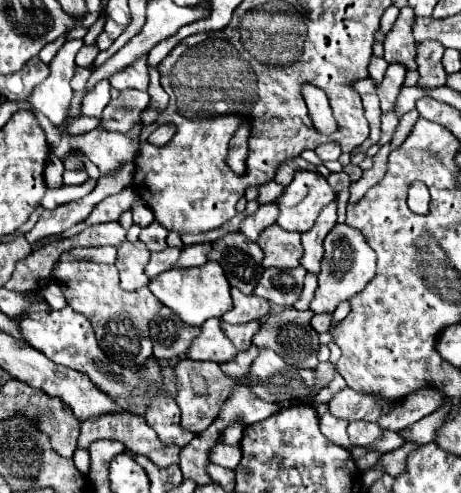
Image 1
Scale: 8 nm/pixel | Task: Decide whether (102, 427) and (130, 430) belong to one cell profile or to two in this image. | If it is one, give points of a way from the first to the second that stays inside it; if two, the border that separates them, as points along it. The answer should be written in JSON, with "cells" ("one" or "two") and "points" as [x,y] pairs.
{"cells":"one","points":[[116,436]]}

